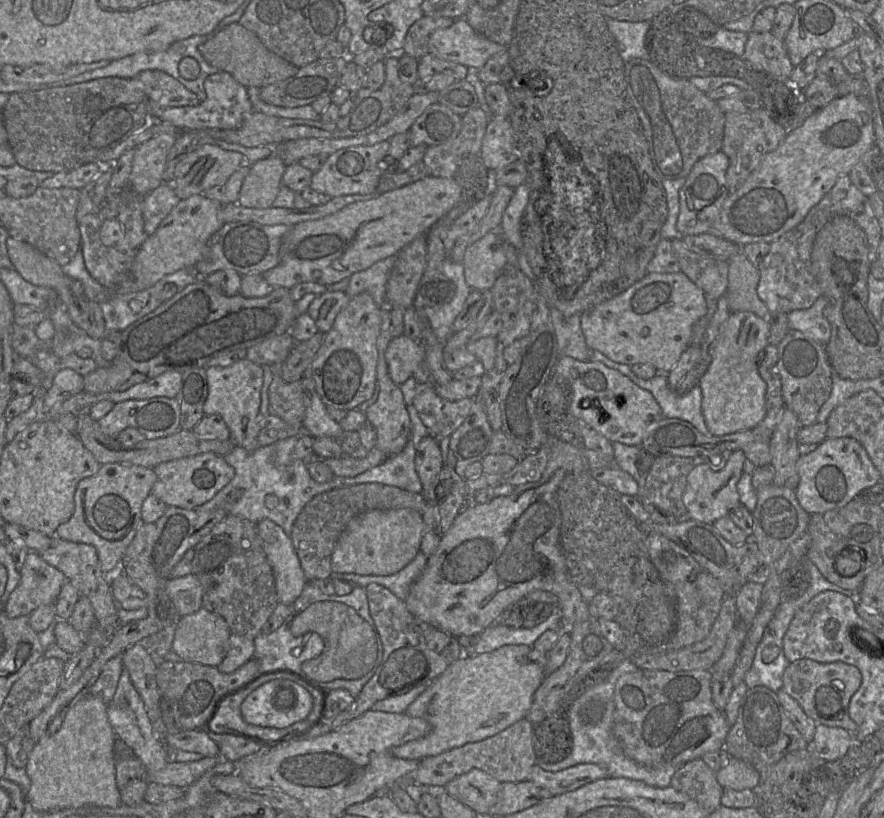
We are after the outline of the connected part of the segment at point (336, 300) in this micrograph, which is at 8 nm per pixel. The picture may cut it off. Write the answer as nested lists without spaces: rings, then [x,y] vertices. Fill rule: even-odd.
[[[327,291],[310,303],[307,312],[315,322],[319,332],[327,333],[331,329],[336,316],[349,300],[350,297],[343,291]]]

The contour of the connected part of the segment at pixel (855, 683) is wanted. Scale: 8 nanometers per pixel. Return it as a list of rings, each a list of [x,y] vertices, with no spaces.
[[[799,659],[790,662],[785,669],[782,689],[793,697],[806,715],[817,724],[840,727],[854,735],[857,724],[849,716],[848,706],[861,681],[861,672],[851,664],[842,661],[820,663],[811,659]]]

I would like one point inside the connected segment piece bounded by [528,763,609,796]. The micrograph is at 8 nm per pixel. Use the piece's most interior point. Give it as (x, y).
(567, 780)

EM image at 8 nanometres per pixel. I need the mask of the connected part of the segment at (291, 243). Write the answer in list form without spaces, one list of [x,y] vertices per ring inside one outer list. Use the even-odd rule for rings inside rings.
[[[430,175],[409,185],[382,193],[371,200],[349,204],[324,218],[295,224],[290,227],[282,241],[278,265],[262,276],[272,287],[287,289],[309,282],[330,286],[344,278],[349,279],[353,274],[369,268],[374,263],[397,255],[418,235],[425,234],[460,199],[461,188],[453,178]]]

